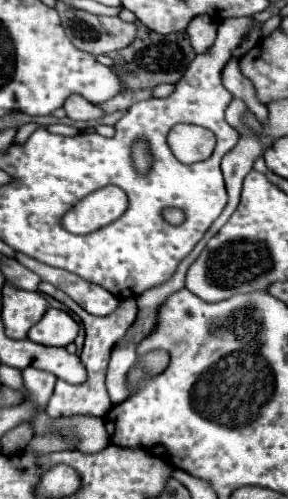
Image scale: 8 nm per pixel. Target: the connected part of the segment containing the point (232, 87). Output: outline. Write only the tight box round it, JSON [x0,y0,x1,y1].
[223,59,267,121]

